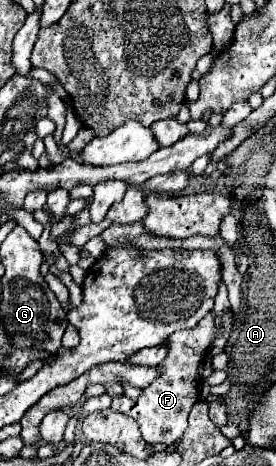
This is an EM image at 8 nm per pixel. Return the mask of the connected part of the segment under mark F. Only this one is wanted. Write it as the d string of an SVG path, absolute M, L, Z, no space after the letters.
M210 312L200 324L186 332L174 332L170 336L170 352L166 360L158 366L160 376L142 390L142 396L136 400L130 400L128 396L118 396L112 400L112 410L132 416L140 424L142 438L150 444L174 444L186 430L188 424L188 412L198 400L200 390L200 376L198 370L208 356L208 348L214 342L214 314Z

